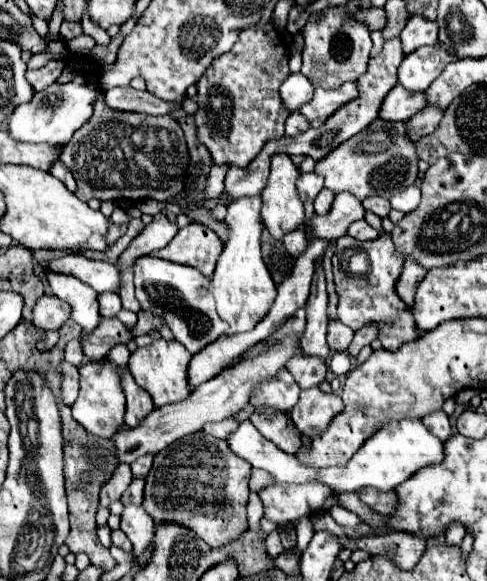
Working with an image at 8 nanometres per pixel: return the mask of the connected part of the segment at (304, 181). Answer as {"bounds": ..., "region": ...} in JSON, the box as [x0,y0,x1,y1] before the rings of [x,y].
{"bounds":[296,173,324,223],"region":[[[302,173],[298,177],[296,187],[298,187],[298,193],[300,193],[300,197],[304,201],[304,207],[306,207],[306,221],[304,223],[308,223],[308,219],[314,215],[312,203],[316,199],[316,195],[320,193],[320,189],[324,187],[324,179],[320,175],[316,175],[316,173]]]}

